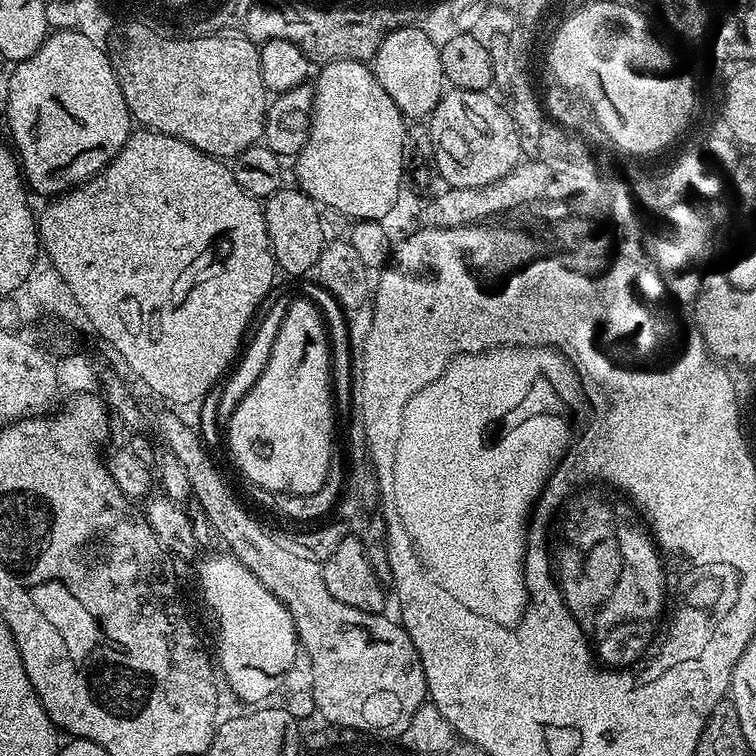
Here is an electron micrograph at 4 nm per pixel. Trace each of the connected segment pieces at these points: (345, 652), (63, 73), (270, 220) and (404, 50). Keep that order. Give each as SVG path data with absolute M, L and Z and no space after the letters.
M206 449L197 452L177 451L177 458L189 475L190 486L195 503L206 514L209 524L218 530L225 542L226 549L235 556L286 610L290 610L290 618L296 627L296 638L299 647L312 659L310 678L316 682L316 691L310 694L310 700L316 703L319 717L328 716L341 724L355 725L357 728L369 728L371 731L385 731L385 733L399 732L408 723L416 704L422 704L428 696L426 674L422 670L417 650L410 640L409 634L402 624L392 620L388 614L379 612L363 612L354 610L354 606L346 606L346 602L338 602L330 590L326 590L324 570L318 561L294 554L283 539L271 536L265 525L256 523L251 511L240 505L238 497L232 493L230 485L224 481L222 473L216 469L212 456Z
M73 30L70 32L53 31L42 42L42 46L30 58L19 61L15 65L12 77L8 80L8 126L12 130L15 151L18 153L18 163L26 177L26 184L33 193L41 192L47 198L55 198L71 189L87 184L92 177L103 170L108 163L126 146L134 131L132 112L126 106L126 98L122 94L122 86L112 68L112 57L101 45L86 38L85 34Z
M285 186L277 190L274 195L267 197L263 201L262 207L266 218L266 234L270 238L272 256L276 259L277 269L281 273L289 272L292 276L304 276L307 272L309 275L315 269L326 243L324 220L320 217L321 205L317 204L315 200L311 200L305 192L300 191L299 187Z
M409 26L394 30L378 46L370 67L376 73L378 82L382 82L382 90L394 98L394 106L409 121L431 117L438 102L445 94L446 81L442 70L440 45L432 41L423 27Z

